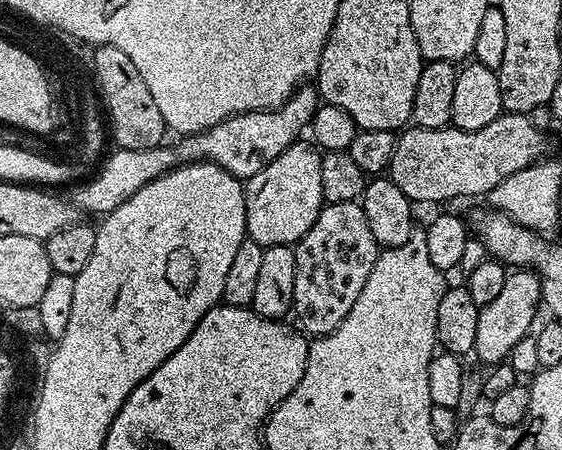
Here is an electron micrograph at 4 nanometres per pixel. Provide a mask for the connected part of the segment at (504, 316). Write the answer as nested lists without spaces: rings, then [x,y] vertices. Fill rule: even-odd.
[[[513,270],[508,273],[503,282],[503,290],[490,304],[480,305],[479,326],[475,326],[475,356],[485,363],[485,366],[496,366],[508,361],[511,350],[519,342],[519,338],[530,335],[534,331],[533,319],[537,316],[537,308],[542,307],[541,303],[541,279],[532,270]]]

